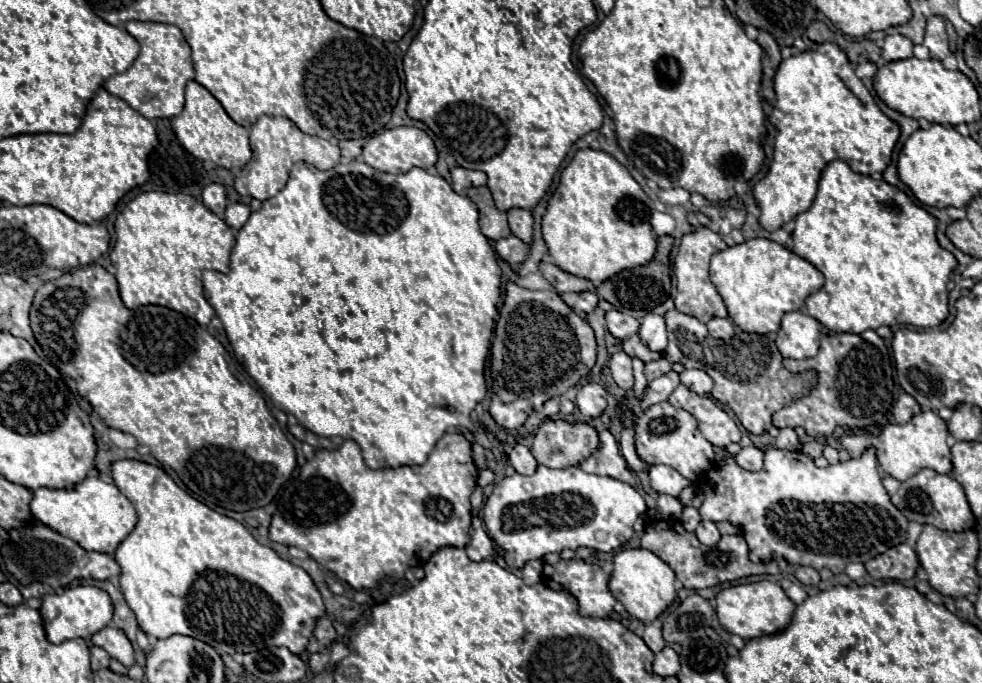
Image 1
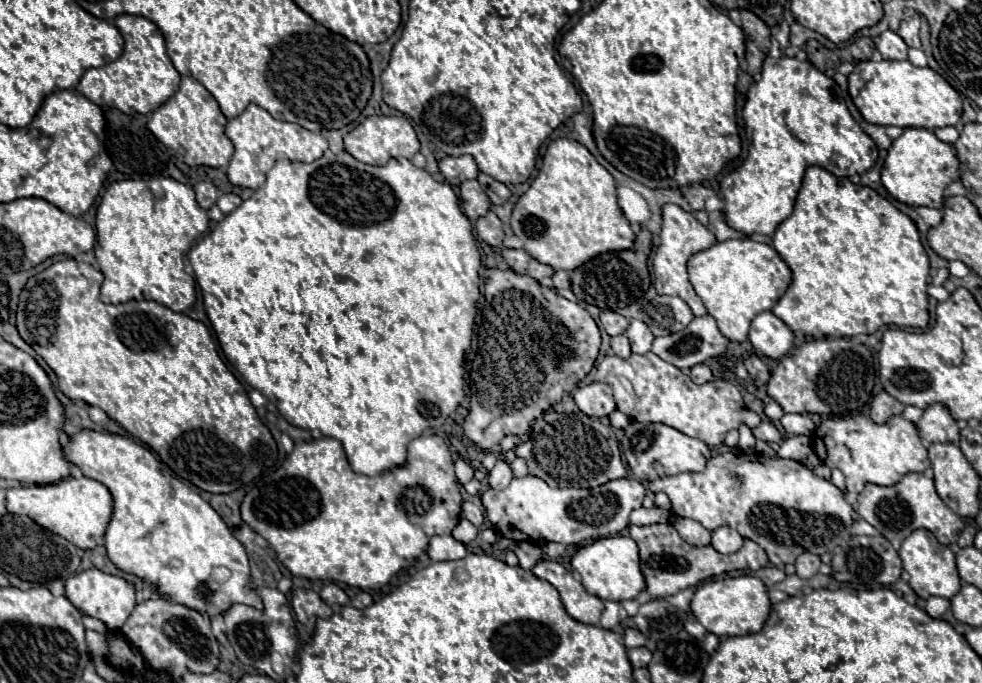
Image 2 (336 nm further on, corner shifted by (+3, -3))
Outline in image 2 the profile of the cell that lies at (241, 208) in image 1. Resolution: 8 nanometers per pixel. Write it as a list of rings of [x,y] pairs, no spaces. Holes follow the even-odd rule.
[[[223,194],[219,200],[217,200],[217,206],[223,214],[229,214],[233,212],[237,206],[241,204],[241,198],[237,194]]]

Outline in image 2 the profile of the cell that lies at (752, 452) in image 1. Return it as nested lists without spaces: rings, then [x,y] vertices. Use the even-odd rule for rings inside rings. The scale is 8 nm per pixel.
[[[791,436],[781,442],[777,454],[779,454],[779,458],[789,458],[789,460],[805,464],[805,460],[811,452],[813,452],[813,448],[811,448],[809,436]]]

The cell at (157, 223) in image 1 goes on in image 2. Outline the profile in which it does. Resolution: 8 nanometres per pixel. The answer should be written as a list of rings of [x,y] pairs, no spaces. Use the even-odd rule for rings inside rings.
[[[173,178],[111,182],[95,214],[95,258],[105,280],[101,300],[125,304],[129,300],[155,300],[173,312],[185,312],[195,302],[195,282],[183,270],[183,252],[197,234],[209,230],[209,218],[195,200],[191,186]]]

